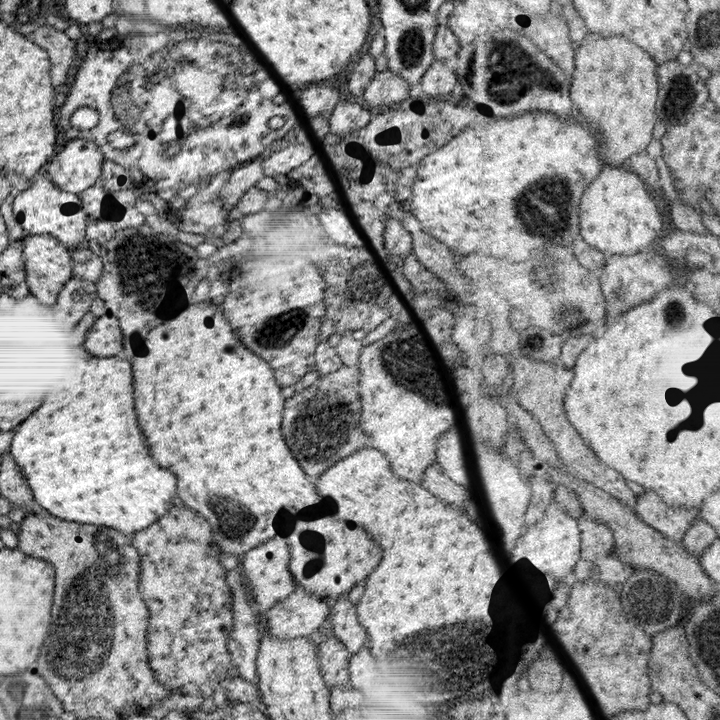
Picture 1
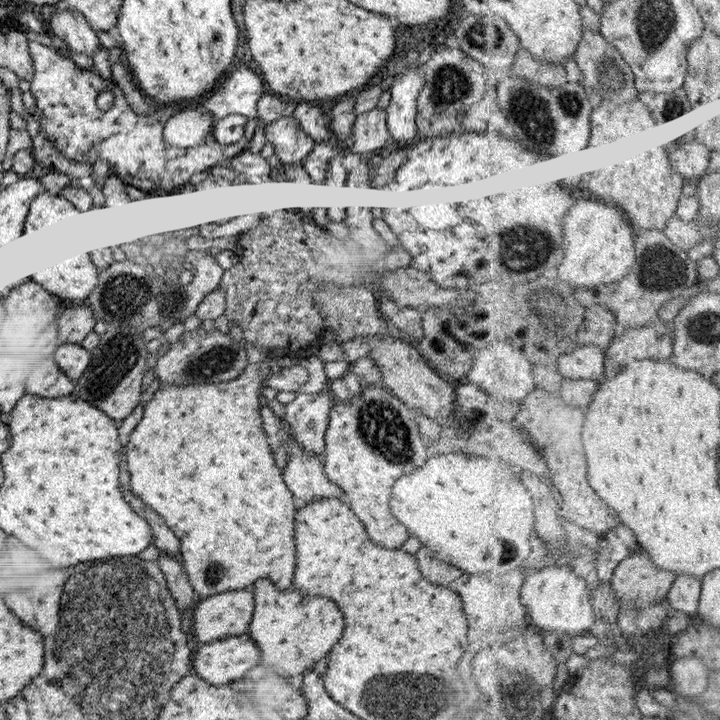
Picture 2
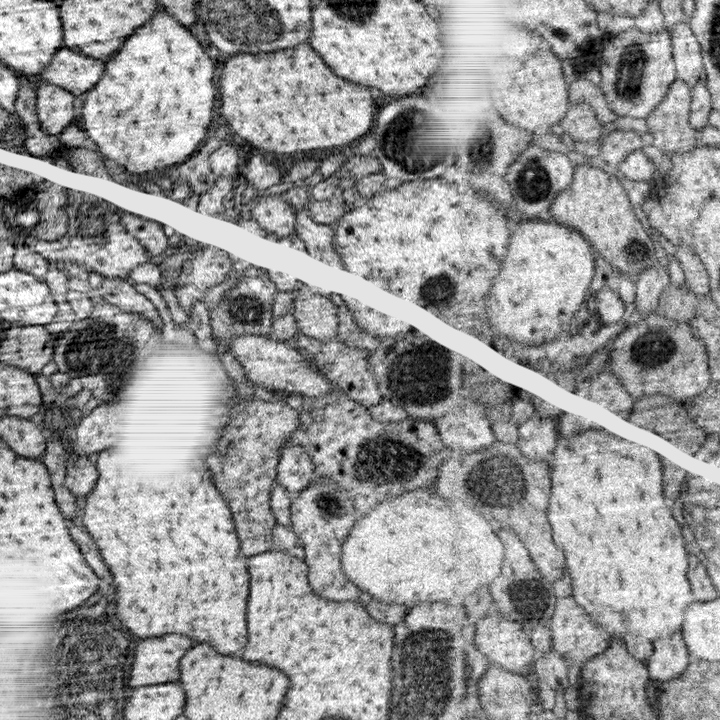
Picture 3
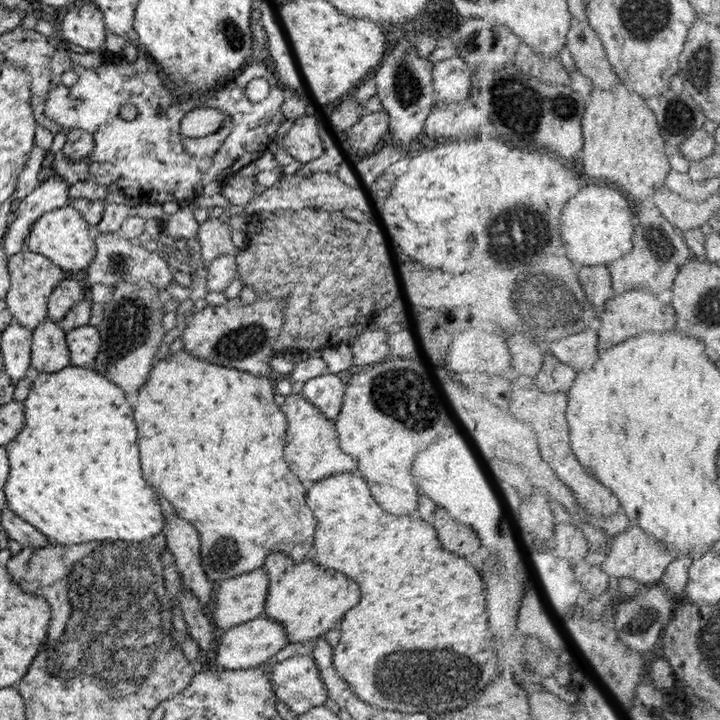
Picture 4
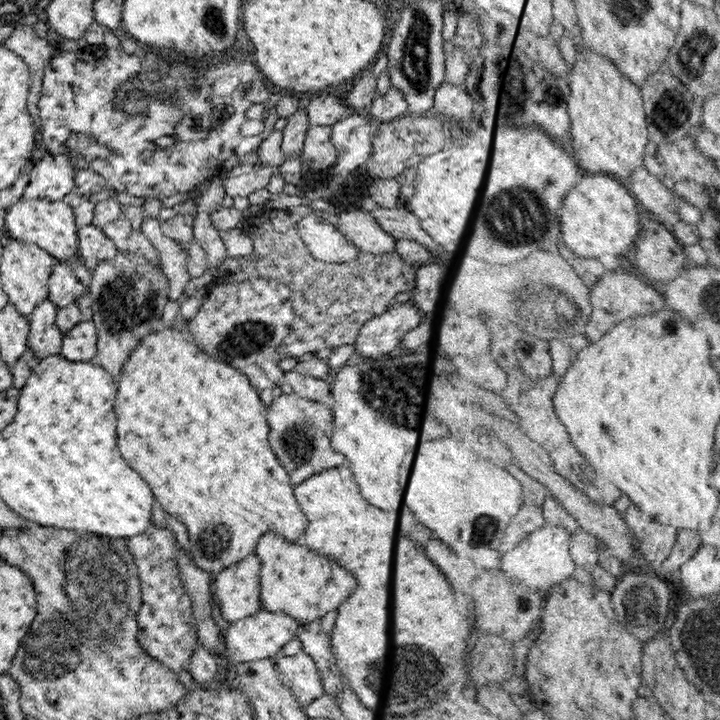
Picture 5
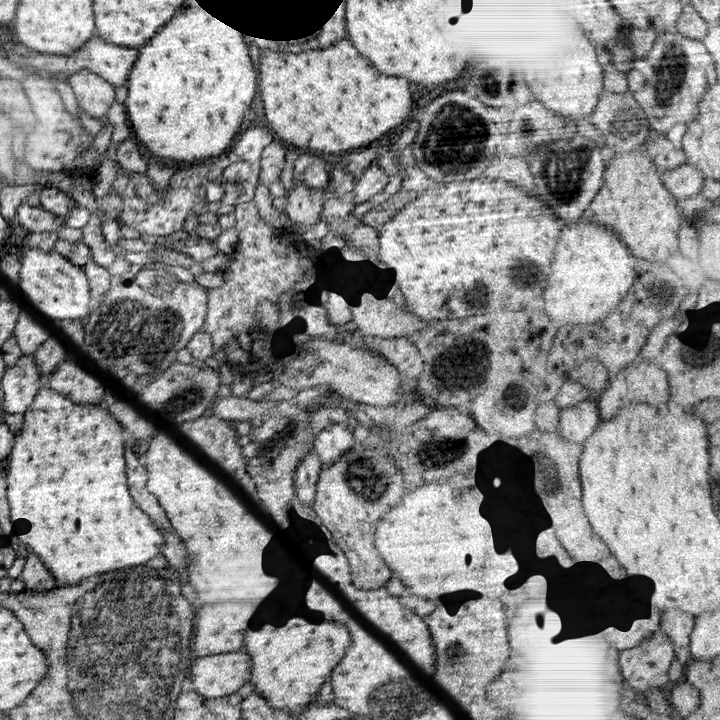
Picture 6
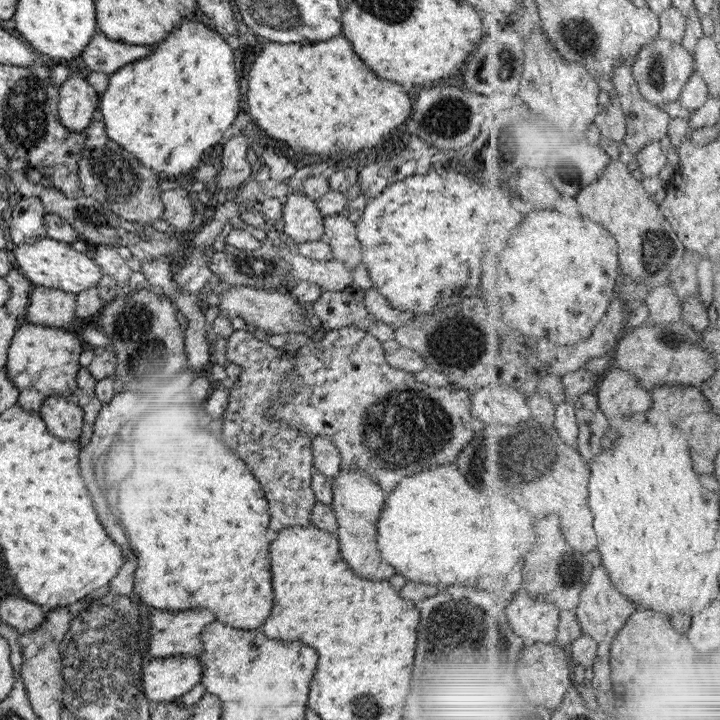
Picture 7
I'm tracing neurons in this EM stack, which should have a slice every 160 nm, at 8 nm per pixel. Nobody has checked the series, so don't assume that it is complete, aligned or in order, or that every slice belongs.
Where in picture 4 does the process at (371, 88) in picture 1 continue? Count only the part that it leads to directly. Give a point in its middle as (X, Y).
(364, 136)

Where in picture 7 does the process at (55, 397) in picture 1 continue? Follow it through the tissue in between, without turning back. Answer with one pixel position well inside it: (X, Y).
(55, 550)

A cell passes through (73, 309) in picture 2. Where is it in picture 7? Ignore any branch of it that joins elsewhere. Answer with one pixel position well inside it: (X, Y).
(47, 307)

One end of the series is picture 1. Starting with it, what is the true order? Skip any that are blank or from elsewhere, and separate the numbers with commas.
1, 5, 4, 2, 6, 3, 7

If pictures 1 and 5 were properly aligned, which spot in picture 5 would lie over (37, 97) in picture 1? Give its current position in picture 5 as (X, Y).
(23, 98)

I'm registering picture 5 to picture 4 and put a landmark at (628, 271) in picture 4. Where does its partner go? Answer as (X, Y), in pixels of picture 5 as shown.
(615, 273)

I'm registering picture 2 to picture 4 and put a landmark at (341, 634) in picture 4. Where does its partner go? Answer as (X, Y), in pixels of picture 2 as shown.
(336, 645)

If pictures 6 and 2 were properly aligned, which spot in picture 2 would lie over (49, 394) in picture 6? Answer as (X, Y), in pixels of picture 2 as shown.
(28, 404)

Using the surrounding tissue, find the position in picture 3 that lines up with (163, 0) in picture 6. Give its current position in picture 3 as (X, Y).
(122, 0)

